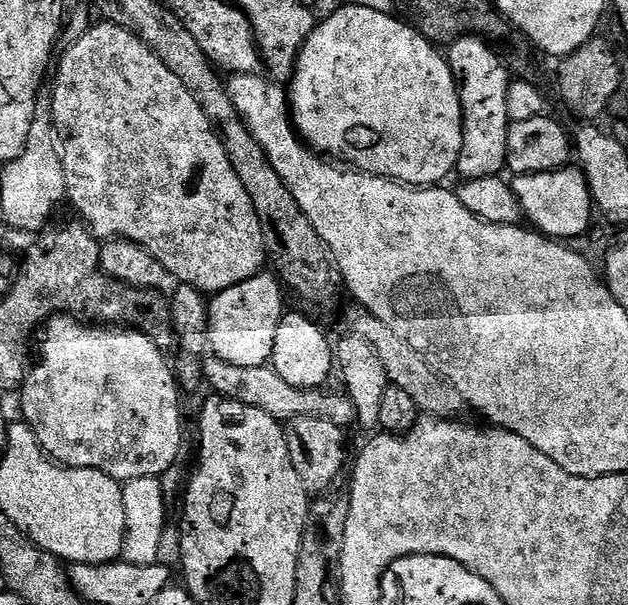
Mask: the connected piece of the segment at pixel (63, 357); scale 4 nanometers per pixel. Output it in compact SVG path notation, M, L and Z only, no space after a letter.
M71 316L48 319L43 334L40 363L27 371L18 397L23 421L34 432L44 453L63 467L97 470L121 484L135 478L164 476L175 464L184 442L184 430L180 427L181 391L177 375L168 371L165 351L137 330L85 324Z

